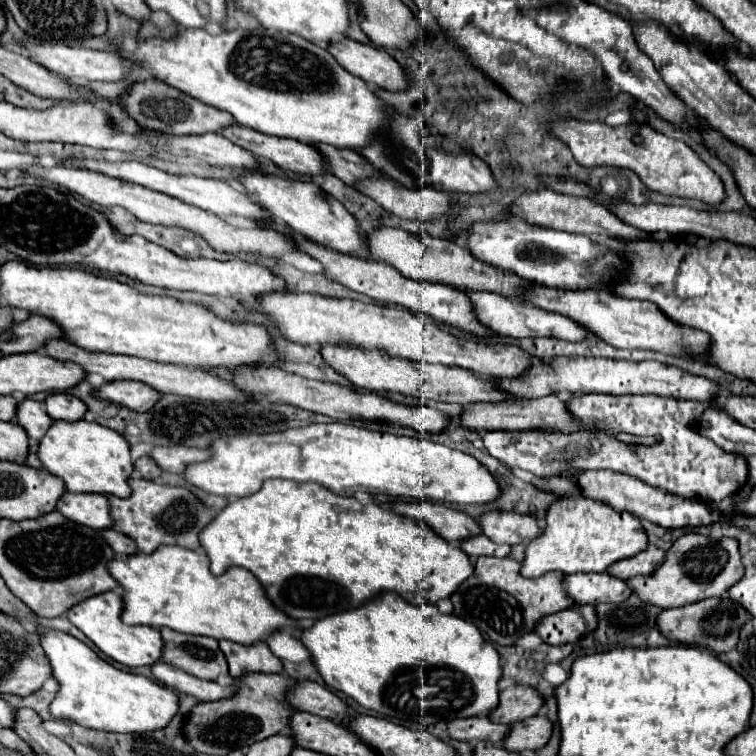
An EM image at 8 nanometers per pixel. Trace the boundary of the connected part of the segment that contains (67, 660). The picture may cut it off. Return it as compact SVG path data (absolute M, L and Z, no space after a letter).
M38 627L38 635L40 645L50 661L52 677L60 687L54 701L50 703L50 715L54 719L74 721L82 727L98 731L146 733L166 727L174 717L178 709L178 695L172 689L158 685L148 677L116 669L114 665L100 659L88 645L68 633Z

